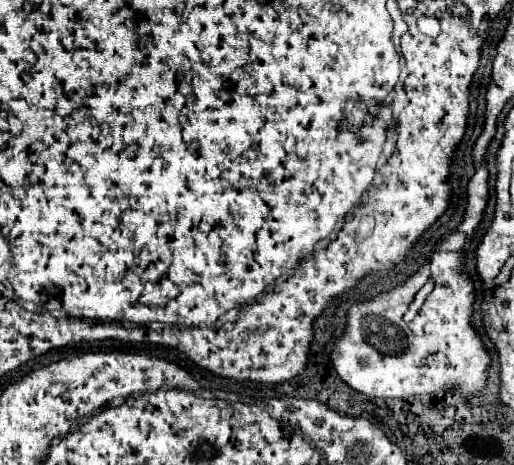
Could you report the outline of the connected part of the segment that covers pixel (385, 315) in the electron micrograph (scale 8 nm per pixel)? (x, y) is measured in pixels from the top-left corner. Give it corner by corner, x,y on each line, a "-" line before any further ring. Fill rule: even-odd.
434,252
432,258
402,284
350,306
346,328
334,342
330,362
340,380
364,396
408,398
414,394
440,394
448,388
460,388
468,398
484,390
486,368
490,364
482,340
470,326
472,302
474,288
468,276
460,274
460,254
-
428,280
434,282
434,290
416,318
406,324
402,316

